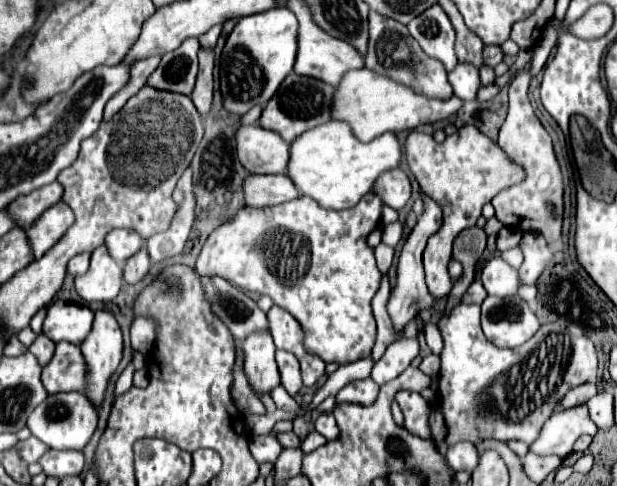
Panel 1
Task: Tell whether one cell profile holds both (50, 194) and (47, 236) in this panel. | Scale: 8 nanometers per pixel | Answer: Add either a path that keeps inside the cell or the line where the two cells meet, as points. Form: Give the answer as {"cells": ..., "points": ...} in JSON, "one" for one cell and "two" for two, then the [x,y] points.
{"cells":"two","points":[[26,230],[47,209],[50,209],[55,203],[62,200]]}

